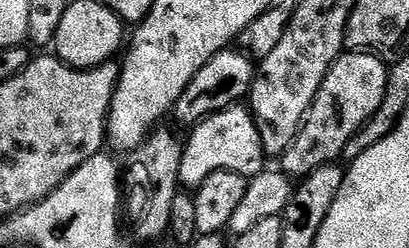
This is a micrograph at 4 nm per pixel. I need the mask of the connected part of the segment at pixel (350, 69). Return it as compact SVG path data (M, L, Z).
M367 51L340 54L326 74L297 139L280 155L282 173L293 180L302 180L321 167L336 163L349 140L381 106L388 86L388 69L381 57Z

